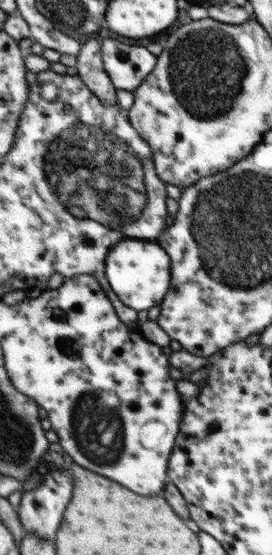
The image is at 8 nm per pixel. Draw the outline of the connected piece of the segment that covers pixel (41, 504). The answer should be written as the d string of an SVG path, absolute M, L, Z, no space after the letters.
M55 471L39 487L23 492L17 511L22 528L44 539L55 539L63 511L71 501L71 491L71 475L67 471Z

